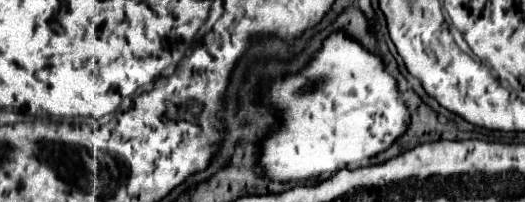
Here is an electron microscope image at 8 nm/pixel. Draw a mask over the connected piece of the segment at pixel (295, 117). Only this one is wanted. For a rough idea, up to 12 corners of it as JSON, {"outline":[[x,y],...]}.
{"outline":[[344,31],[268,85],[270,181],[334,175],[388,149],[408,109]]}

